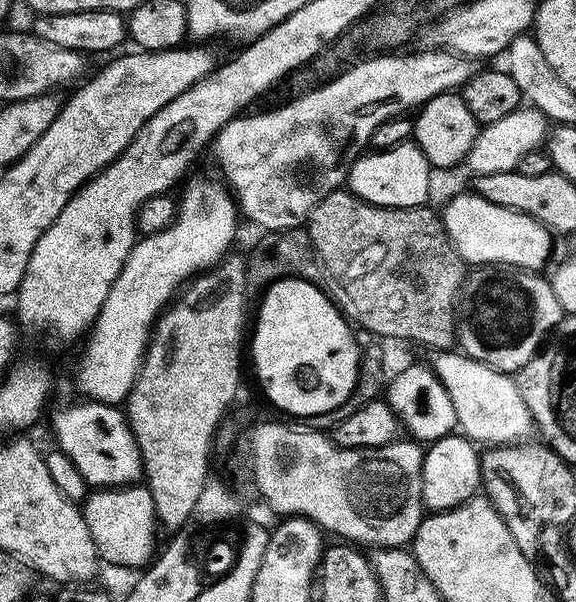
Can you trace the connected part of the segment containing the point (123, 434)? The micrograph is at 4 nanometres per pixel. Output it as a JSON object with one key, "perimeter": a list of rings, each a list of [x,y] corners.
{"perimeter":[[[79,402],[83,404],[71,404],[63,408],[55,416],[51,428],[55,431],[55,440],[58,451],[63,452],[81,470],[81,478],[92,489],[121,488],[135,486],[143,480],[143,459],[141,450],[137,446],[137,438],[133,434],[130,424],[122,407],[114,404],[96,404],[94,402]]]}

